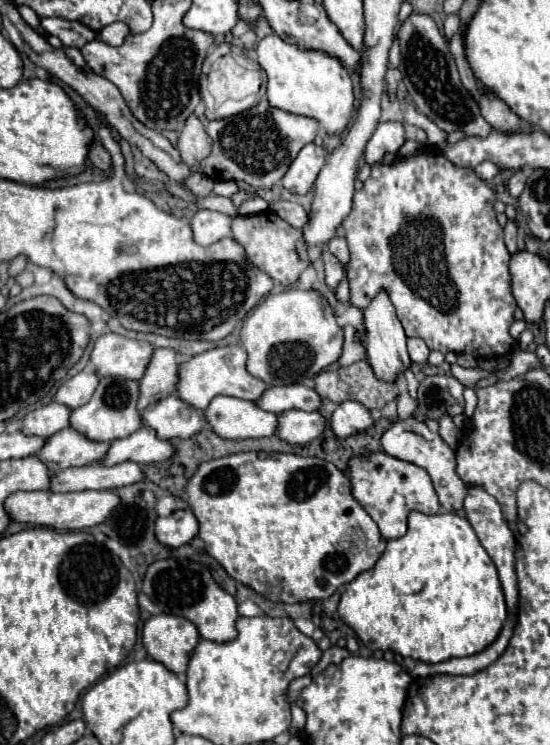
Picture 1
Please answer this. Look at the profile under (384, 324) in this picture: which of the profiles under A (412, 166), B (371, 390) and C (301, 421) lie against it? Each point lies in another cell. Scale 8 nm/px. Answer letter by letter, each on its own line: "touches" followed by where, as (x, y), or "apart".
A: touches (391, 304)
B: touches (375, 374)
C: apart

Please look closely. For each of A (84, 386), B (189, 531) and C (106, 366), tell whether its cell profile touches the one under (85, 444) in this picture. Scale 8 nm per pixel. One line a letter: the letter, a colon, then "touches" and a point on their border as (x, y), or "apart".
A: apart
B: apart
C: apart

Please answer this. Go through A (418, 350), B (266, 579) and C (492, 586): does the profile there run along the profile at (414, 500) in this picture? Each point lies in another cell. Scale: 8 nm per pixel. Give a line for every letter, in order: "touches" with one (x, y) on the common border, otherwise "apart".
A: apart
B: touches (363, 507)
C: touches (406, 521)

